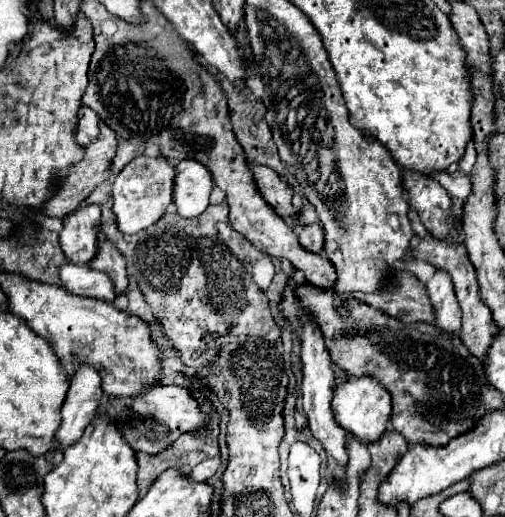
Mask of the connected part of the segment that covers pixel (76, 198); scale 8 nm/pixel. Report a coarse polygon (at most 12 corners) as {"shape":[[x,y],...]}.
{"shape":[[100,121],[86,157],[70,167],[60,191],[42,209],[76,211],[112,173],[116,133]]}

